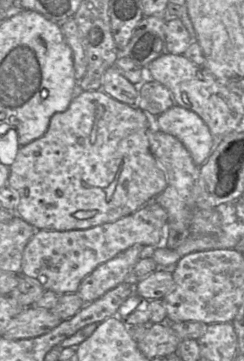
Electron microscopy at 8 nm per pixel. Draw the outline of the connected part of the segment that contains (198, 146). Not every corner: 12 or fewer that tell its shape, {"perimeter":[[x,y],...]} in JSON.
{"perimeter":[[172,106],[150,124],[180,140],[197,166],[216,139],[195,112]]}

